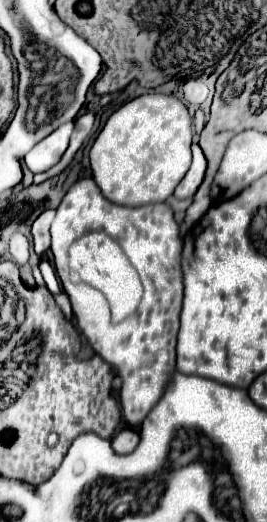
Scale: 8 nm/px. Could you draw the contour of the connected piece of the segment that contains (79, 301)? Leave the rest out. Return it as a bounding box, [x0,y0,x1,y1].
[51,178,183,428]

